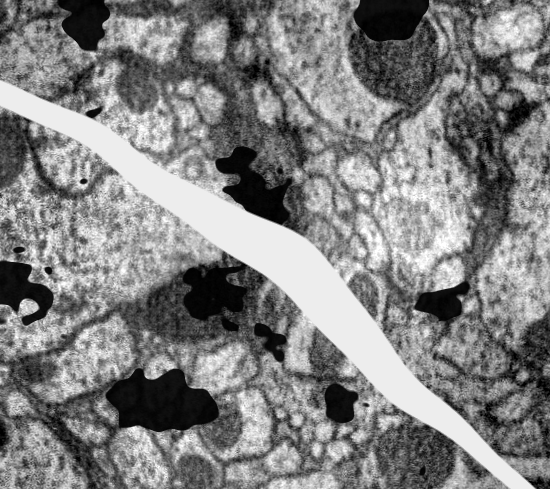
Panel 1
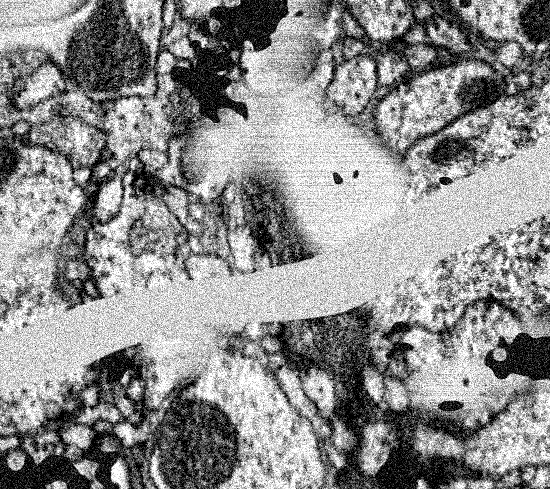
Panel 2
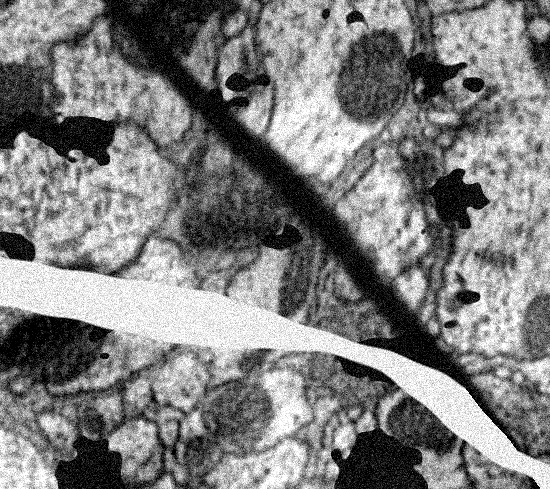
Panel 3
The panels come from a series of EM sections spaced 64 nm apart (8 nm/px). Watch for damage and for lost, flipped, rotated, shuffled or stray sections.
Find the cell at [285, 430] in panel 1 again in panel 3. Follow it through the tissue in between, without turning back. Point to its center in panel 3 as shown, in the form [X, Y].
[313, 436]

